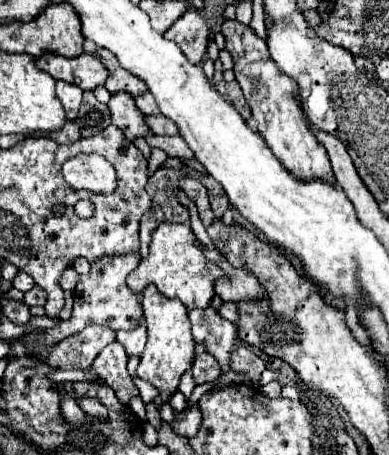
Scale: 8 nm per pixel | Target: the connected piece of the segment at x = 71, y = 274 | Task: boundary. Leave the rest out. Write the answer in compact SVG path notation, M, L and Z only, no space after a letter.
M68 267L68 269L62 273L62 277L60 277L60 287L62 287L64 291L74 291L76 283L78 283L78 273L76 273L72 267Z

